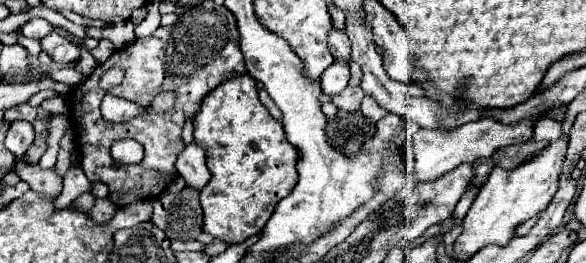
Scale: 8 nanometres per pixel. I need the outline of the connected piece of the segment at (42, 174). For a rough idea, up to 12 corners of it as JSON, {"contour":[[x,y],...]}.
{"contour":[[17,163],[33,191],[55,199],[63,179],[53,169]]}

